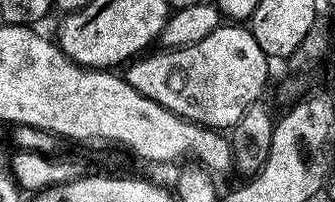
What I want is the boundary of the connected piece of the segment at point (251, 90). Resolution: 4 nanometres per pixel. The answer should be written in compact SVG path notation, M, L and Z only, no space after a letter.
M229 22L211 34L207 34L203 42L195 42L186 48L156 51L150 51L134 59L125 69L130 68L124 69L126 82L139 94L151 98L151 102L159 102L159 106L171 110L171 114L182 116L184 120L190 120L191 123L199 124L203 128L232 130L243 118L248 107L261 98L266 91L264 88L269 80L271 60L259 48L259 43L256 42L248 27Z

